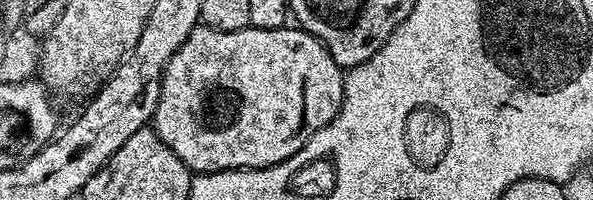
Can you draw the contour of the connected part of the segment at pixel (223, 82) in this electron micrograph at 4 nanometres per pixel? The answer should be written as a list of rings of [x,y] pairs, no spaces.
[[[198,25],[183,41],[183,45],[171,57],[165,67],[159,89],[159,105],[153,114],[152,128],[157,136],[164,141],[175,153],[175,157],[189,166],[190,172],[204,173],[207,171],[239,171],[242,167],[270,167],[276,163],[287,161],[319,129],[323,129],[339,113],[341,102],[345,99],[345,76],[343,69],[331,57],[331,53],[316,39],[310,31],[301,30],[297,25],[286,25],[279,29],[259,29],[258,27],[244,27],[238,31],[220,31],[204,25]]]

